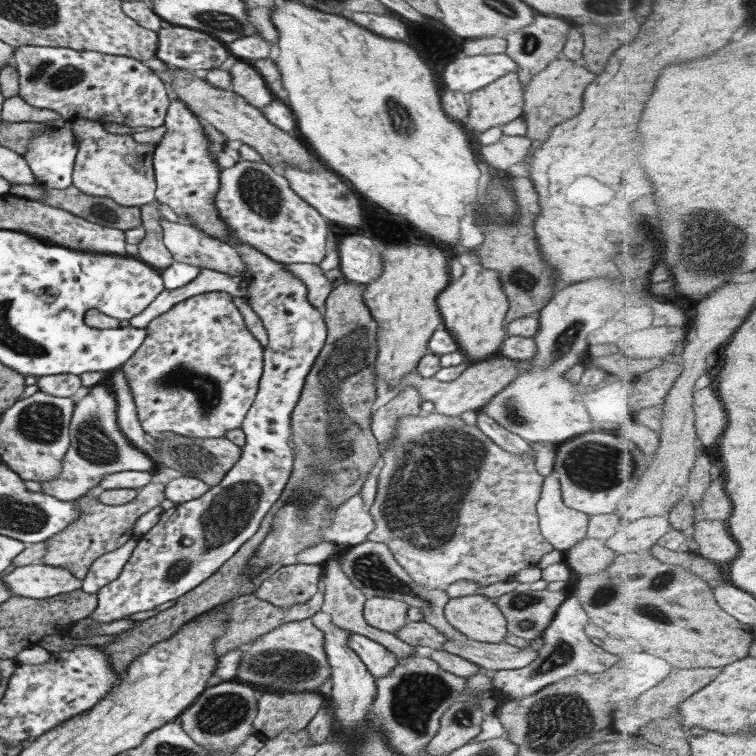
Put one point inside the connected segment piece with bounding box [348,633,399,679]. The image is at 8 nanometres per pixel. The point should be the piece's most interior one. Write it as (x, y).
(380, 661)

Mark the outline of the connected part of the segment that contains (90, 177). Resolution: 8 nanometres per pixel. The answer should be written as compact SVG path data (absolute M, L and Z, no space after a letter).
M76 119L71 122L78 142L78 154L73 166L72 185L84 194L108 197L122 206L141 207L155 199L156 181L152 164L156 146L142 144L132 135L107 132L102 123Z

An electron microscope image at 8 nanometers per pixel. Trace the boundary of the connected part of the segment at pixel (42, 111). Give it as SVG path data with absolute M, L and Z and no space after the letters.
M19 94L5 98L1 112L2 121L11 122L46 122L61 118L61 114L54 109L36 108L29 102L26 102Z

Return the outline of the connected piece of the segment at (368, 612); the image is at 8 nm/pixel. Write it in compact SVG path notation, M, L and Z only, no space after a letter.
M373 596L366 599L363 615L370 626L395 634L398 629L408 623L409 607L401 600Z

